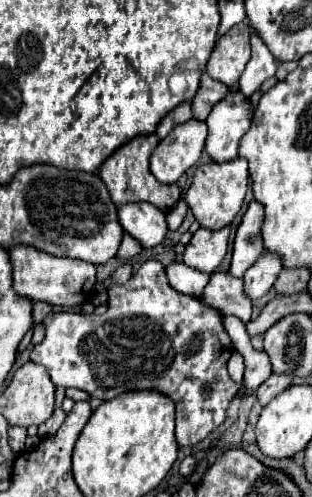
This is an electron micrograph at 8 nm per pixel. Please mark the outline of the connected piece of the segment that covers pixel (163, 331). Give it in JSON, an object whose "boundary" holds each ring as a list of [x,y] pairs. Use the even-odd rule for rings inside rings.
{"boundary":[[[149,260],[145,262],[125,284],[111,284],[109,286],[109,304],[107,304],[107,312],[101,314],[101,316],[83,316],[83,314],[77,314],[77,312],[57,312],[57,314],[49,314],[47,318],[41,320],[41,324],[45,326],[45,340],[33,348],[33,354],[31,354],[31,362],[35,364],[41,364],[47,368],[49,376],[51,376],[51,382],[55,386],[61,386],[61,388],[79,388],[79,390],[85,390],[89,396],[93,398],[101,398],[101,400],[111,400],[115,398],[117,394],[125,392],[125,390],[159,390],[163,394],[167,394],[173,402],[175,402],[175,408],[177,408],[177,442],[179,446],[195,446],[199,442],[203,442],[217,426],[221,426],[227,418],[227,408],[229,404],[233,402],[233,398],[239,396],[239,388],[241,386],[235,386],[235,382],[231,382],[229,374],[227,374],[227,362],[233,354],[233,342],[223,326],[223,316],[219,314],[219,310],[207,306],[201,298],[197,296],[187,296],[187,294],[181,294],[177,290],[173,290],[167,282],[167,276],[165,276],[165,270],[163,270],[163,264],[157,262],[157,260]],[[209,382],[213,392],[211,396],[205,400],[203,394],[201,394],[201,388],[203,384]]]}

